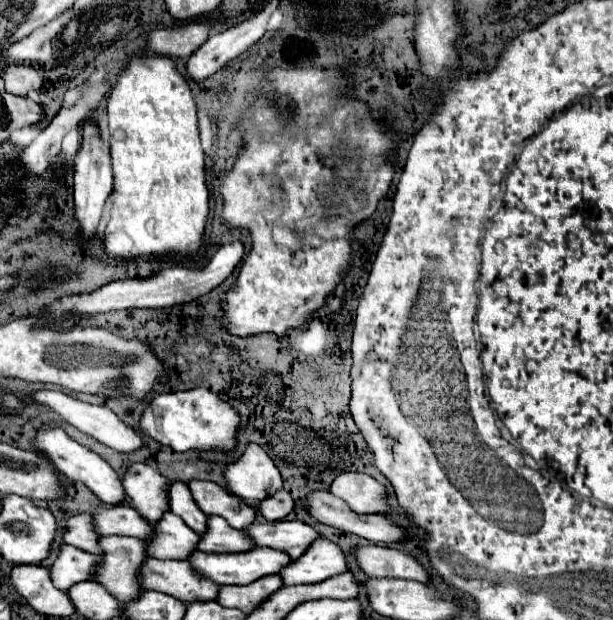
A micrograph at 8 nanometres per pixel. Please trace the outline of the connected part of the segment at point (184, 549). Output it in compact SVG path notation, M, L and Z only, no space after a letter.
M164 513L162 521L154 525L156 537L152 541L146 541L148 555L156 559L178 559L186 561L188 555L196 549L196 535L184 521L172 513Z

